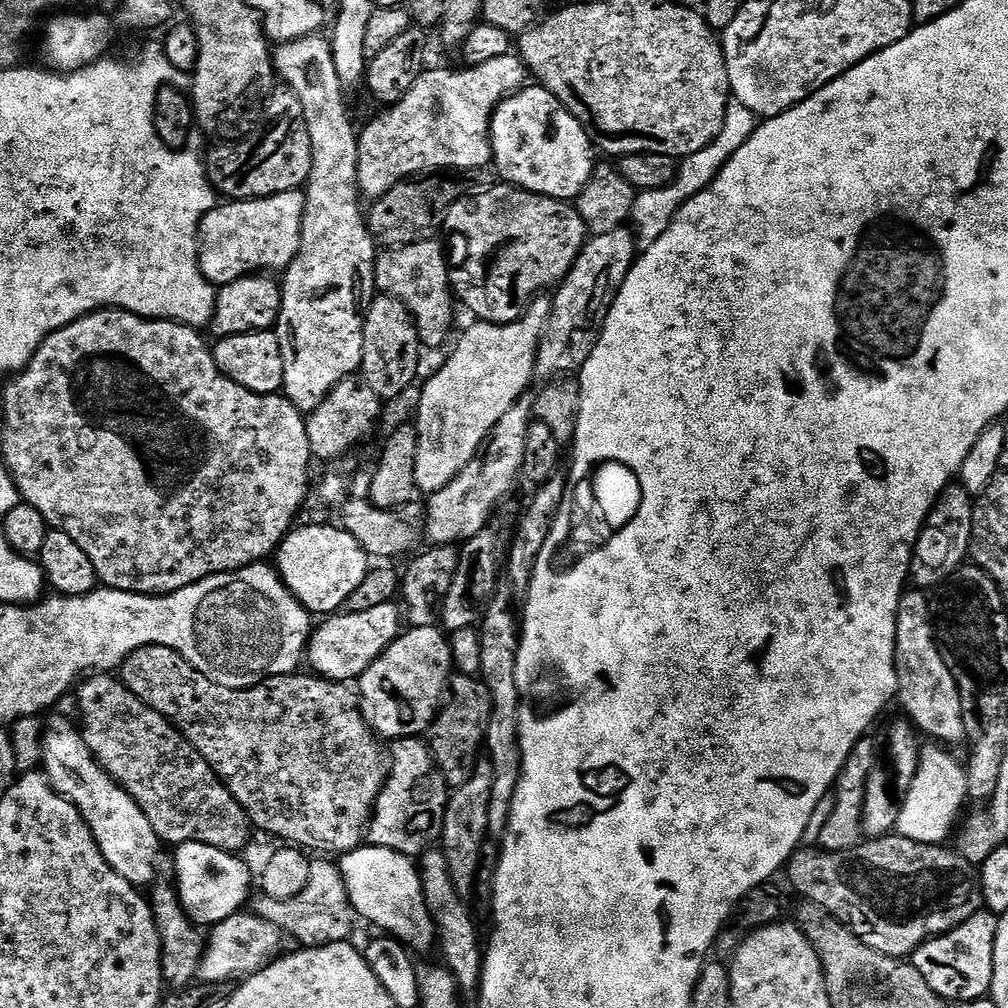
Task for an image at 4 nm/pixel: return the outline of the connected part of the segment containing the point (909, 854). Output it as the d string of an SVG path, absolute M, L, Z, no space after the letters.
M889 834L880 836L876 839L865 839L858 846L854 846L850 850L842 850L841 852L825 852L817 850L812 846L804 846L788 859L786 865L786 873L788 872L788 880L796 887L796 892L807 903L817 904L819 908L835 916L837 920L841 920L843 924L848 925L865 944L869 944L874 950L878 950L887 956L895 956L897 958L911 957L913 952L917 952L925 942L932 940L935 936L946 934L950 930L954 930L962 922L966 922L972 915L982 908L982 897L980 894L980 878L978 875L977 865L970 863L965 856L960 855L959 851L953 850L951 847L941 846L938 844L923 844L922 842L914 842L910 838L899 834Z

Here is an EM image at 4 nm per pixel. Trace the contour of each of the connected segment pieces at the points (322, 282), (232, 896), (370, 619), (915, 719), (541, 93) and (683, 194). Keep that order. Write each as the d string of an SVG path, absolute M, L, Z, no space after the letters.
M327 35L303 36L297 40L285 40L275 45L272 67L276 75L302 102L302 114L306 118L306 134L310 134L310 174L304 185L304 217L298 254L282 276L282 310L276 319L275 334L282 346L284 367L283 395L302 413L309 413L320 406L326 394L334 390L338 382L348 376L356 376L362 366L364 345L364 316L377 295L376 257L378 244L374 239L365 213L360 212L360 183L358 182L357 125L352 125L348 113L346 89L338 78L334 66L332 42Z
M196 841L177 845L173 852L176 889L184 913L197 927L213 928L247 905L250 888L252 884L254 886L254 874L252 876L243 857Z
M393 602L374 606L374 610L365 612L341 611L329 615L315 625L308 637L306 664L309 664L315 675L325 680L337 682L356 682L365 670L372 665L381 654L400 637L402 631L402 608Z
M908 590L905 591L904 595L900 597L900 605L898 606L898 618L896 619L896 673L898 674L898 686L900 687L898 693L899 703L904 703L904 708L906 711L906 716L909 720L911 720L917 729L925 737L933 736L933 741L936 742L944 742L940 740L946 740L950 744L956 744L965 739L966 734L966 722L964 721L964 697L960 695L960 688L956 684L956 679L954 678L954 674L948 668L948 662L945 656L945 653L942 651L941 645L938 643L938 637L936 635L936 629L932 623L932 609L930 607L930 600L923 591L920 590Z
M525 86L519 92L513 92L496 107L492 116L492 164L503 183L524 188L528 192L537 192L539 196L549 196L565 202L576 199L586 182L592 177L596 165L596 146L591 133L580 120L570 114L550 90L539 86Z
M735 102L729 103L722 130L718 130L718 138L714 138L714 142L710 142L702 150L683 157L679 161L676 177L665 188L643 190L637 195L630 221L637 241L644 246L658 242L658 238L662 238L681 204L685 204L687 200L711 186L714 178L726 166L728 159L738 150L742 150L742 146L751 138L757 126L758 117L746 106Z

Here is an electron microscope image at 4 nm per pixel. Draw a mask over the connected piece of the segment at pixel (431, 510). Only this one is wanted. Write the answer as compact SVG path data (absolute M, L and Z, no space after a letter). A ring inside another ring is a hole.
M525 394L498 418L494 430L468 463L442 490L431 493L426 500L423 539L432 546L456 546L474 538L489 527L492 511L507 498L521 479L526 458L526 430L534 422L536 397Z

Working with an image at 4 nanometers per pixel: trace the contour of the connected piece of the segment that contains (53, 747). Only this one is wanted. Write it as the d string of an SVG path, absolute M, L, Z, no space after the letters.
M56 720L49 728L47 725L42 739L44 775L52 788L80 811L102 850L102 858L106 858L108 865L122 874L126 882L141 890L157 883L156 867L160 864L162 843L150 824L150 818L139 808L135 798L103 769L81 733L66 721Z

